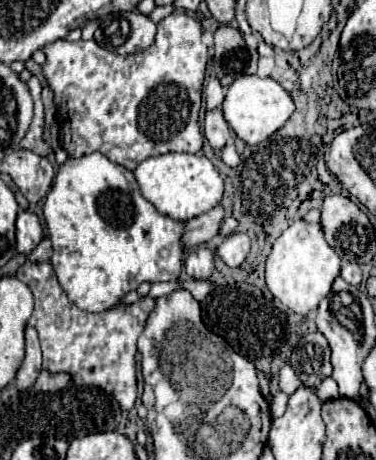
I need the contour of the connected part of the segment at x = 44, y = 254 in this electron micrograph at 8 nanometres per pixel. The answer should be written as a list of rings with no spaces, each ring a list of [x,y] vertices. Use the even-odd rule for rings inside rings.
[[[44,237],[40,241],[40,245],[30,253],[30,259],[32,261],[48,261],[52,257],[52,245],[50,245],[50,239]]]

